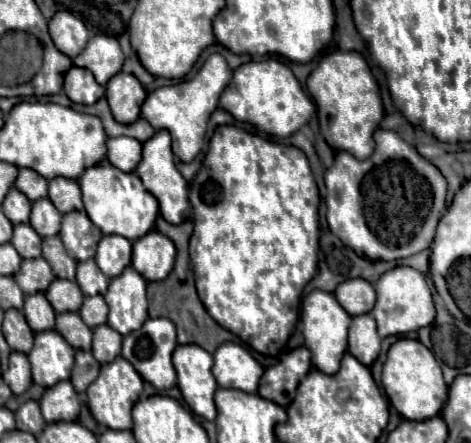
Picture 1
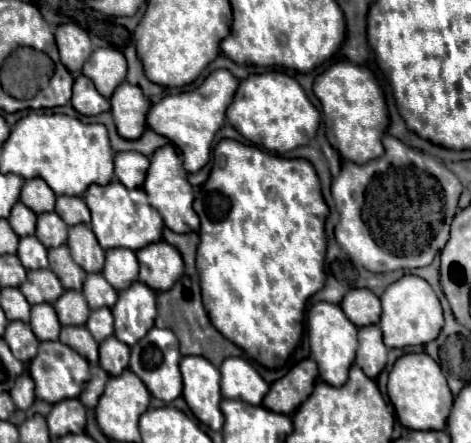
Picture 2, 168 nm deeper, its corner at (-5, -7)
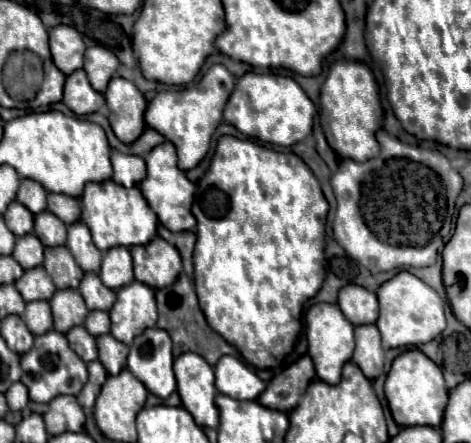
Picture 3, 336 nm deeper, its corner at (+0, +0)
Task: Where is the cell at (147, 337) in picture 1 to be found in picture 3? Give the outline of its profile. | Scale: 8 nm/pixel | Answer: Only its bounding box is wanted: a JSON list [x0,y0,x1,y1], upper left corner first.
[128,329,176,399]

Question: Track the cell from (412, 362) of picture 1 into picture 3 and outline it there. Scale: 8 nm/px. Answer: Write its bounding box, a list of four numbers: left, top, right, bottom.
[384,349,448,427]

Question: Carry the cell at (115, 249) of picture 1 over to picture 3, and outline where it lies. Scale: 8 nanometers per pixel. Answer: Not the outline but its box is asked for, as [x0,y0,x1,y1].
[100,247,134,289]

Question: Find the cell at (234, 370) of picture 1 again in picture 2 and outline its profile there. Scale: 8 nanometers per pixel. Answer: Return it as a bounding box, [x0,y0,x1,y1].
[221,358,269,404]

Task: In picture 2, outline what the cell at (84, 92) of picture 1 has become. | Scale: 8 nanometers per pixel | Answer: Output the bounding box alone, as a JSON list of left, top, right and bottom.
[71,74,109,116]

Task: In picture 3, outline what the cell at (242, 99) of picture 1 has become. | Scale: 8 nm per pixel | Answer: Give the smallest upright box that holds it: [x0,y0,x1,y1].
[224,73,314,147]

